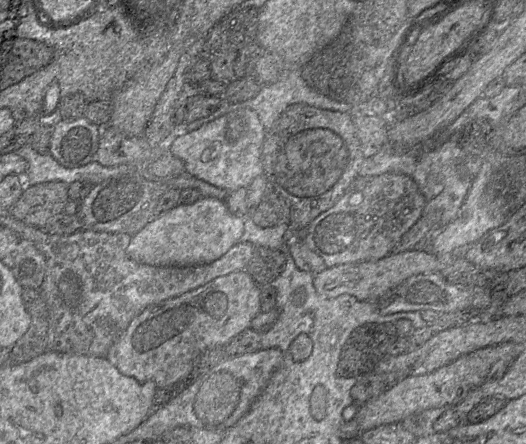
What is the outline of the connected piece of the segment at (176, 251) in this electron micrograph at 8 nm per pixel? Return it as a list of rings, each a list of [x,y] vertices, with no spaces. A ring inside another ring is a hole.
[[[201,197],[189,205],[179,204],[149,221],[132,236],[126,249],[128,257],[151,266],[196,266],[209,264],[222,257],[239,242],[244,231],[245,217],[233,215],[226,202]]]

